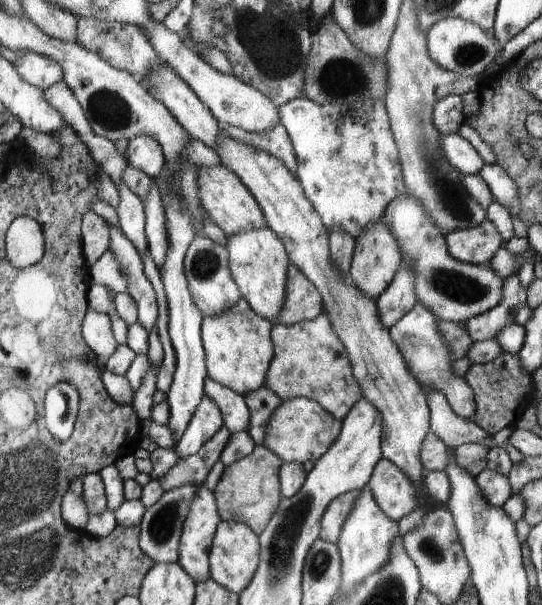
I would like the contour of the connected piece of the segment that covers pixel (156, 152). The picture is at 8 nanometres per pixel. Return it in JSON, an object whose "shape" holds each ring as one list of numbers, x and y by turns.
{"shape":[[135,136,129,140,126,160,139,171,155,179,165,165,161,145,149,136]]}

